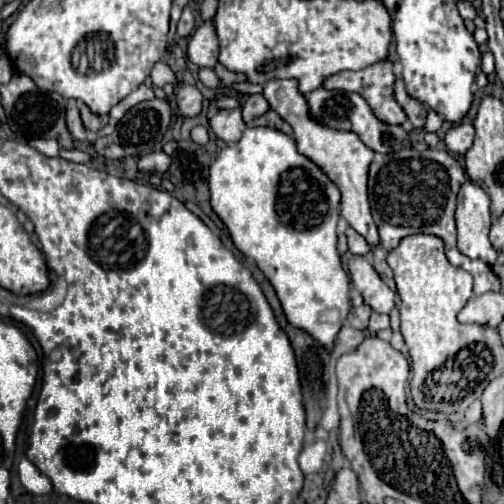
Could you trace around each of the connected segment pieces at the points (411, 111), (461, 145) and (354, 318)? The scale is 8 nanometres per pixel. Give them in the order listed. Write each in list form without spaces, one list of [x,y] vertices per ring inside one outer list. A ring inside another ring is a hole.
[[[398,77],[396,83],[394,83],[394,97],[396,97],[396,101],[400,103],[400,107],[404,109],[408,121],[410,121],[414,127],[422,127],[422,125],[424,125],[424,119],[426,119],[426,109],[424,109],[424,105],[422,105],[420,101],[412,99],[412,97],[406,93],[406,87],[404,87],[402,77]]]
[[[466,121],[460,125],[454,125],[446,133],[446,139],[444,139],[448,151],[454,155],[460,155],[460,157],[464,157],[468,147],[472,147],[472,141],[474,141],[474,127],[472,127],[472,123],[466,123]]]
[[[360,305],[360,307],[352,307],[350,315],[348,315],[348,323],[360,331],[366,331],[368,327],[368,317],[370,317],[372,309],[368,305]]]

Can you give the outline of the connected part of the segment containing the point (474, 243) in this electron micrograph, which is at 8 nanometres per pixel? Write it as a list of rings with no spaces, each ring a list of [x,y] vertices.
[[[466,181],[460,187],[456,225],[458,225],[458,249],[470,259],[482,259],[484,263],[494,265],[498,253],[488,239],[488,233],[490,233],[490,197],[472,181]]]

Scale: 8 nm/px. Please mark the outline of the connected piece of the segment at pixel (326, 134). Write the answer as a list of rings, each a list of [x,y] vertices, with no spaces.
[[[296,79],[268,81],[264,87],[264,97],[268,99],[270,107],[292,125],[298,151],[308,159],[312,159],[342,191],[342,217],[350,223],[352,229],[356,229],[362,237],[366,237],[370,245],[376,245],[380,237],[372,221],[368,193],[366,193],[368,167],[374,159],[374,151],[366,147],[358,135],[352,135],[352,131],[332,131],[332,127],[324,127],[324,123],[316,123],[316,119],[308,115],[308,101],[300,93]]]

